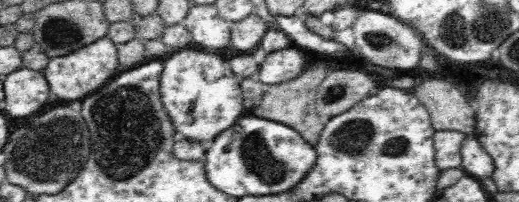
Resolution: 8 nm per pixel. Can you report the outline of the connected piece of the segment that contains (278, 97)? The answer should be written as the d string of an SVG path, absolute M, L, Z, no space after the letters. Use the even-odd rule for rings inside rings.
M326 60L308 62L304 74L300 74L298 78L270 86L270 90L262 95L262 102L258 106L252 107L252 116L260 116L260 118L291 125L308 142L316 146L325 127L325 118L318 116L319 113L316 110L316 97L320 82L324 81L326 74L328 74L328 62Z

